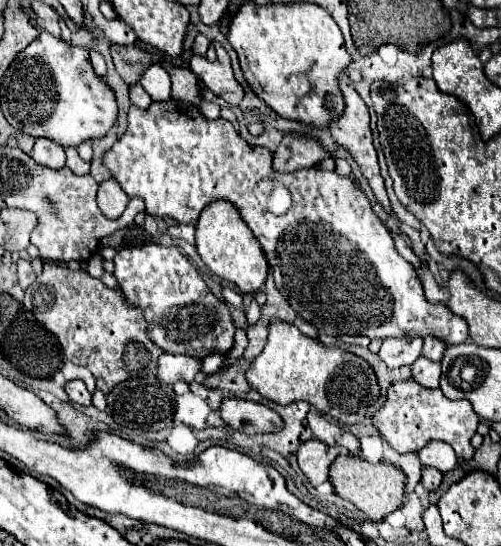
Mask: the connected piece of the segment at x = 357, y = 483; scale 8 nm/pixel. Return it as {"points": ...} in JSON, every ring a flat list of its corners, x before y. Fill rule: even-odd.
{"points":[[344,454,334,460,334,464,330,468,330,482,340,498,350,500,358,510,362,510,370,520,376,522,376,520,386,518,390,512,394,512,402,506,406,476,400,468,396,468,392,464,384,464,384,462,372,464,358,456]]}

